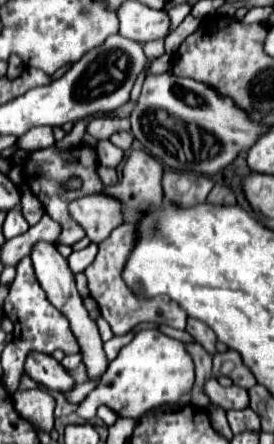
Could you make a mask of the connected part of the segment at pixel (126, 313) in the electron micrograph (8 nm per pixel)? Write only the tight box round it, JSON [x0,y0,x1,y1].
[84,223,188,335]

